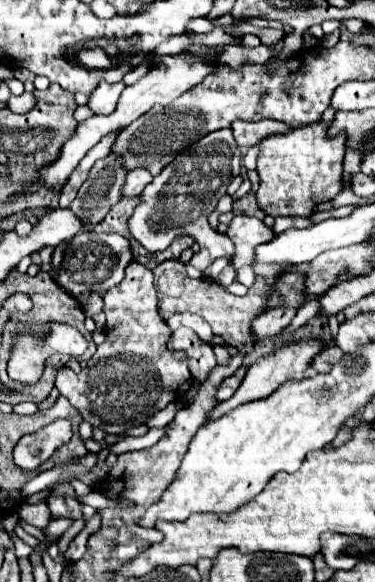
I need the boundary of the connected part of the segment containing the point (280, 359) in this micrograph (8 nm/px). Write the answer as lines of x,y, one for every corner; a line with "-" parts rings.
301,340
297,344
285,344
285,346
279,346
273,354
261,358
257,364
253,364
243,382
241,382
241,388
225,402
219,402
209,414
207,414
207,422
219,418
219,416
225,416
227,412
231,412
231,408
237,408
239,404
247,404
251,400
263,400
267,396
271,396
271,392
277,392
281,384
285,384
287,380
303,380
305,376
311,374
311,360
315,358
317,352
323,350
323,344
317,342
317,340

